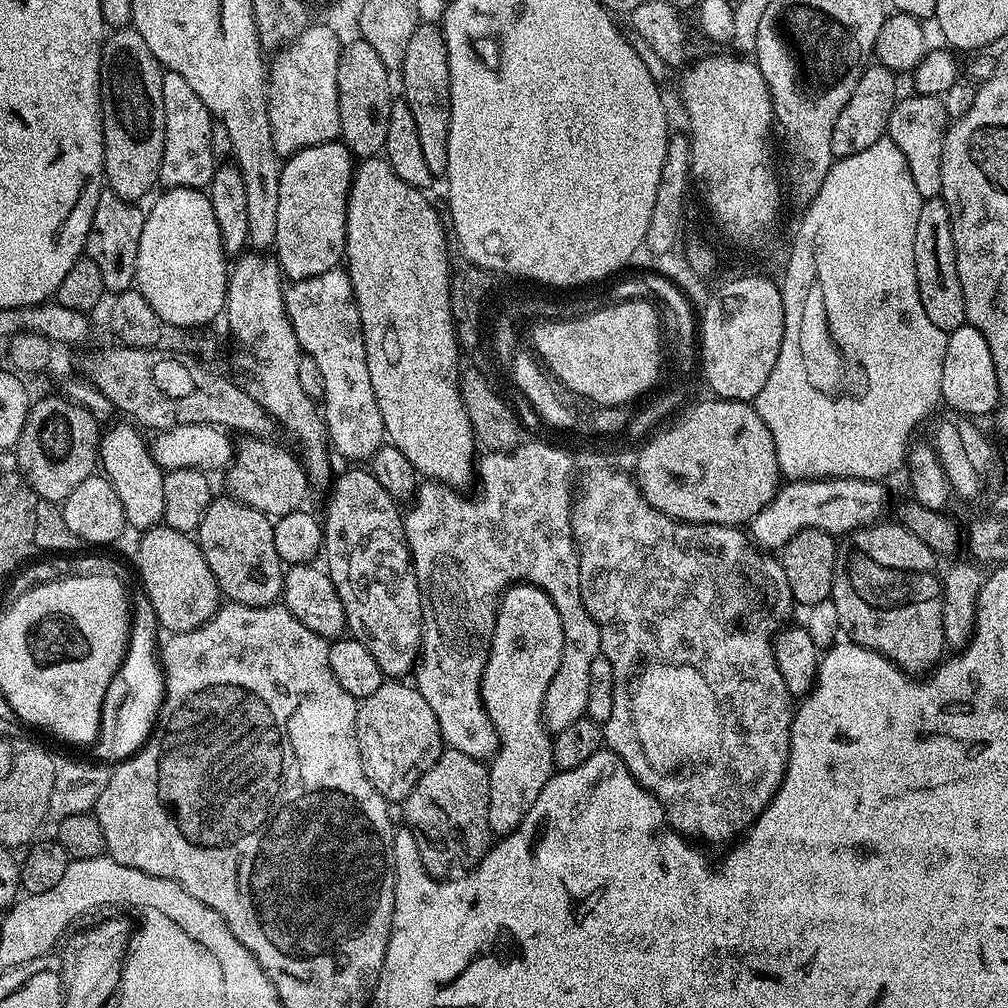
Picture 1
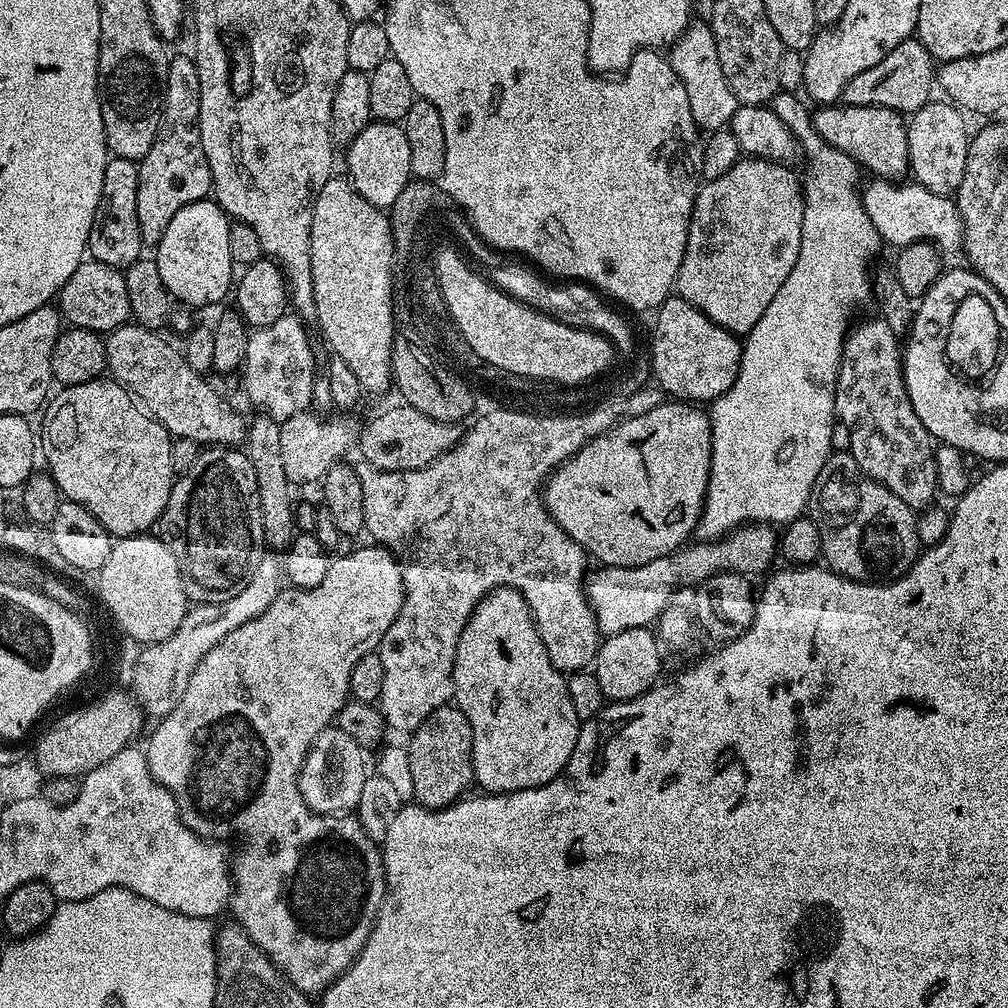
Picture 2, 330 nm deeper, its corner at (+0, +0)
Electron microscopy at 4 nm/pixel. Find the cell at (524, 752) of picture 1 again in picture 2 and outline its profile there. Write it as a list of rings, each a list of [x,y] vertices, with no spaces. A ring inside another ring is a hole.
[[[495,588],[487,592],[478,602],[478,606],[472,611],[471,618],[466,622],[466,626],[458,638],[458,650],[454,654],[452,677],[454,678],[454,703],[457,708],[462,710],[462,714],[466,714],[472,727],[472,765],[476,775],[475,783],[481,784],[484,787],[481,789],[485,793],[503,794],[518,790],[530,790],[550,782],[555,776],[563,773],[566,762],[570,762],[570,754],[574,754],[574,746],[578,742],[582,721],[578,718],[578,714],[574,714],[574,706],[570,702],[565,673],[556,669],[554,662],[550,662],[550,654],[546,654],[546,646],[532,620],[532,611],[528,608],[528,604],[520,591],[516,588]]]

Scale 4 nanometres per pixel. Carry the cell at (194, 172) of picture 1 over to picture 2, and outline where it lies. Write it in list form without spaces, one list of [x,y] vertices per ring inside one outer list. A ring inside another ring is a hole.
[[[173,55],[166,70],[166,86],[164,87],[164,113],[158,126],[158,134],[150,146],[150,150],[138,162],[138,234],[145,246],[160,243],[162,234],[166,234],[166,226],[170,226],[170,218],[182,210],[182,206],[190,206],[190,202],[205,199],[212,190],[212,175],[206,162],[206,150],[202,150],[200,137],[200,107],[202,106],[202,86],[198,83],[198,66],[191,55]]]

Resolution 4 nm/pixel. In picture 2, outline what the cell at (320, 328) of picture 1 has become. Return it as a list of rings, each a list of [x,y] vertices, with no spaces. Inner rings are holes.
[[[285,314],[278,322],[270,326],[255,329],[248,337],[246,354],[242,365],[244,372],[244,392],[254,407],[274,421],[289,420],[294,414],[305,411],[312,402],[312,383],[318,378],[316,372],[316,352],[312,349],[312,340],[308,337],[305,321],[295,314]]]

